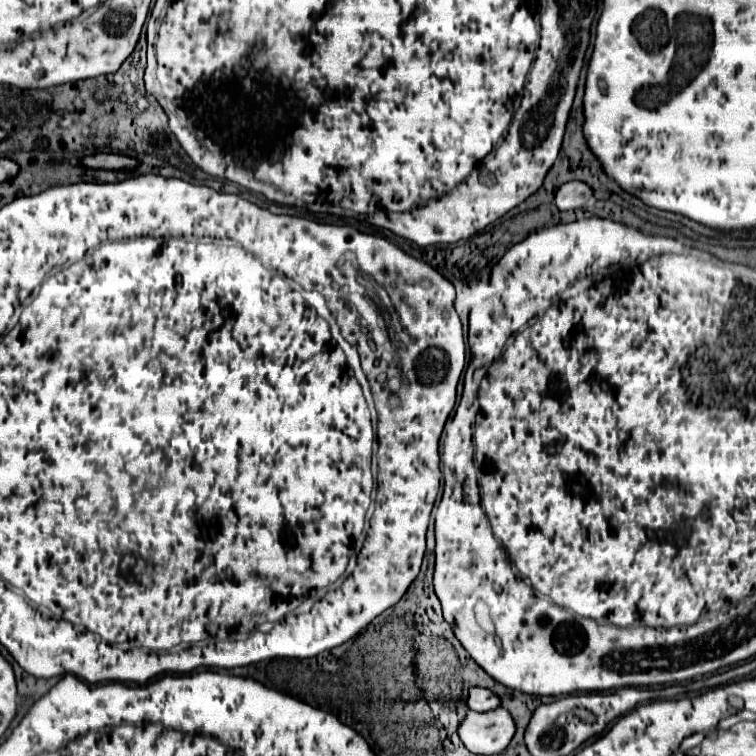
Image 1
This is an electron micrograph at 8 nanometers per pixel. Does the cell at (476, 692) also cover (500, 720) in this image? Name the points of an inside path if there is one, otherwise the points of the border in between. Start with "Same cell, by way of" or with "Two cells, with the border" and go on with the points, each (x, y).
Two cells, with the border (468, 710), (485, 713), (485, 711), (493, 711), (493, 709), (498, 709), (502, 706)

